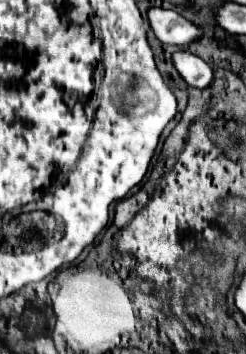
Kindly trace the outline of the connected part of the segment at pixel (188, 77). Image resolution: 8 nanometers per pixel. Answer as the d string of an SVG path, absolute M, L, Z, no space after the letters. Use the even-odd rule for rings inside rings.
M176 52L174 54L174 66L180 72L180 76L194 88L208 88L214 82L212 68L198 56L190 52Z

